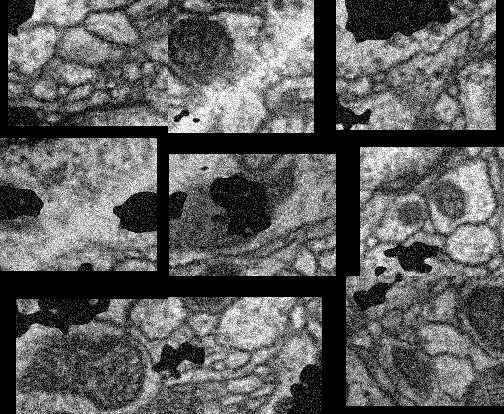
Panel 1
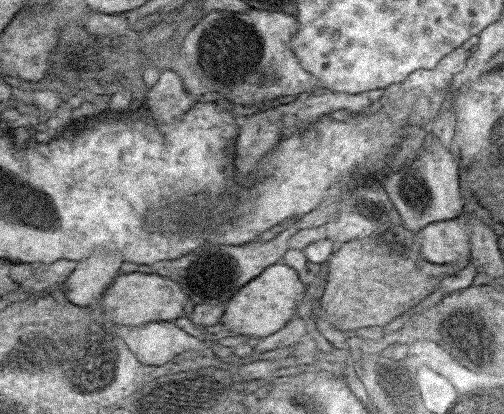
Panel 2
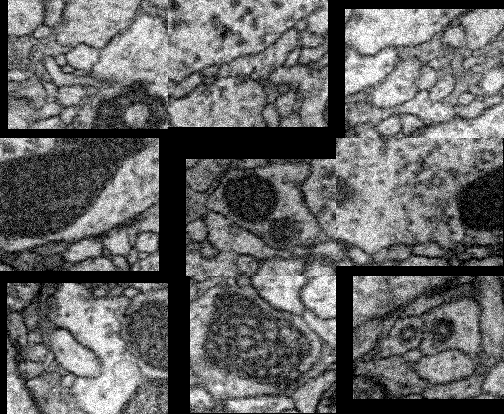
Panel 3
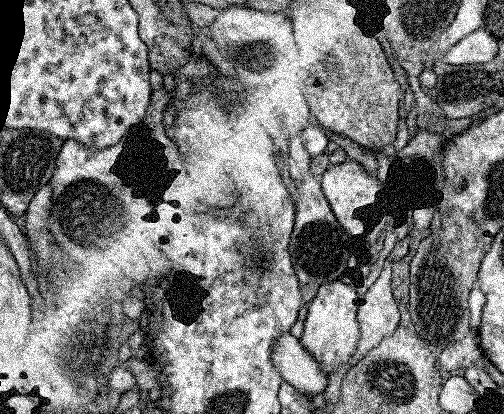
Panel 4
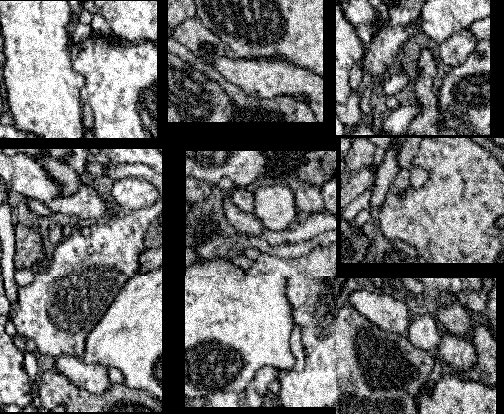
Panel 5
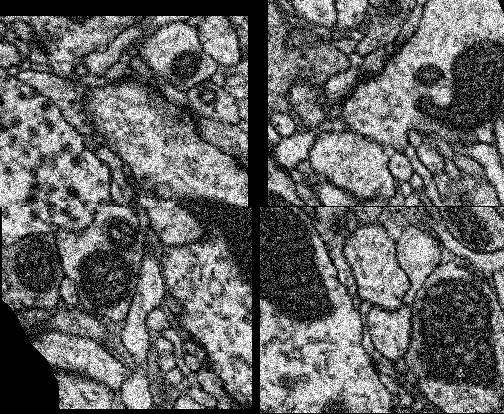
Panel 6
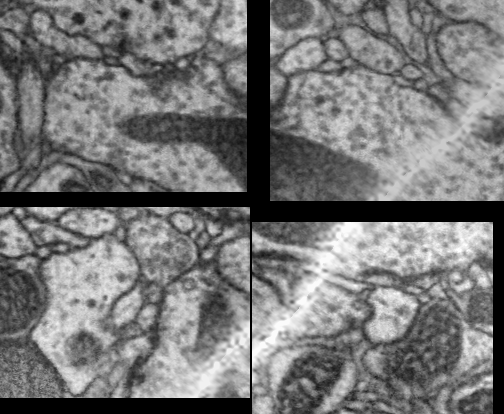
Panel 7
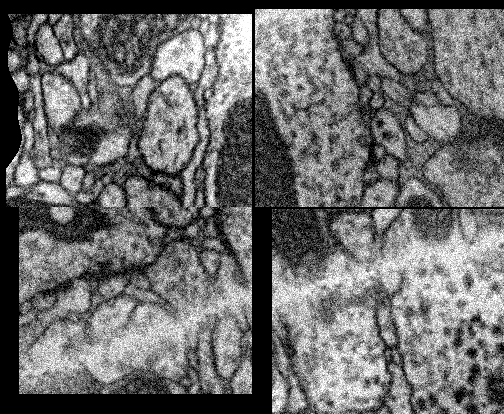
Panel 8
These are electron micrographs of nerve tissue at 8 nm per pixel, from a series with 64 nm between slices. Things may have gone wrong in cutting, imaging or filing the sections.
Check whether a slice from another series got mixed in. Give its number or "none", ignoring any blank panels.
5

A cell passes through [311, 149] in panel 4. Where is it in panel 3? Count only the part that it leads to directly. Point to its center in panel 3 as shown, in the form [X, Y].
[145, 244]

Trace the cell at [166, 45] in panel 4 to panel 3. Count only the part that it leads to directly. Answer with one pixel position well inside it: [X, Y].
[258, 67]

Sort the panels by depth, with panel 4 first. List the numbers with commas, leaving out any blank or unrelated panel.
4, 2, 1, 6, 3, 8, 7

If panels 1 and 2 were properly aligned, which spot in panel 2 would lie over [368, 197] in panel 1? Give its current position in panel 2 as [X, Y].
[336, 195]

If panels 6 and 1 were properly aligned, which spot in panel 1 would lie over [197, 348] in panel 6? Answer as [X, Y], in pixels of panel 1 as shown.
[132, 99]

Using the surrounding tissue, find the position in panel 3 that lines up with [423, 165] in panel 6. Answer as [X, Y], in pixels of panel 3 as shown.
[75, 80]

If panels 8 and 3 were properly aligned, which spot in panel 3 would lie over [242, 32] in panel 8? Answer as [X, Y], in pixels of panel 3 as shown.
[395, 219]

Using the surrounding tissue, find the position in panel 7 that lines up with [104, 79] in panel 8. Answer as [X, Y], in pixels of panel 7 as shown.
[361, 384]

